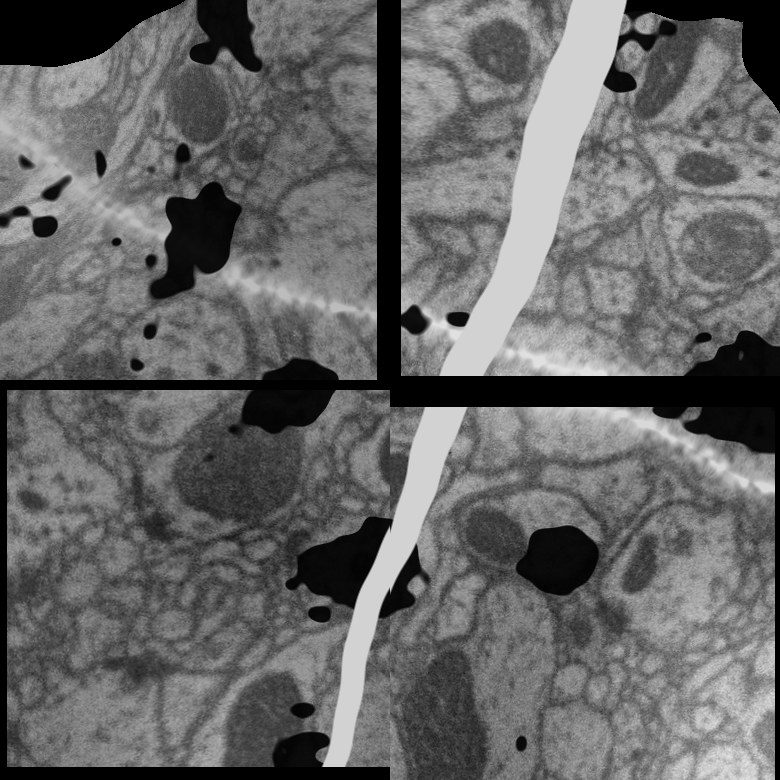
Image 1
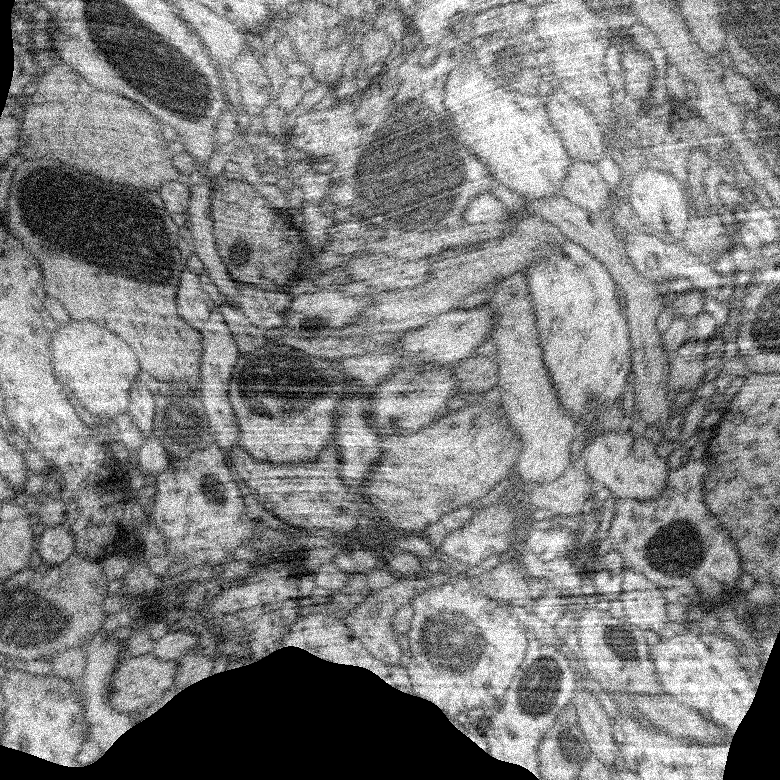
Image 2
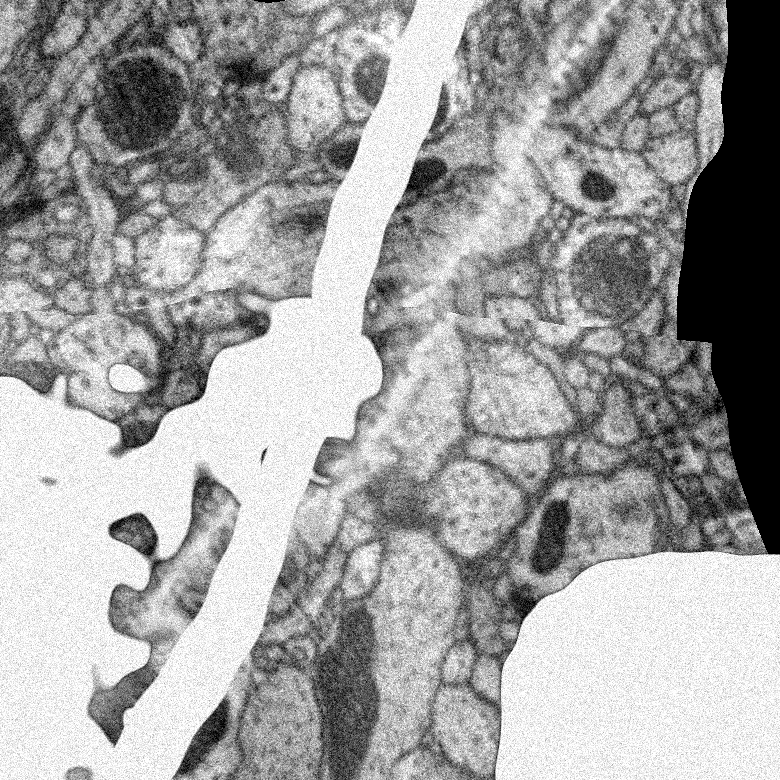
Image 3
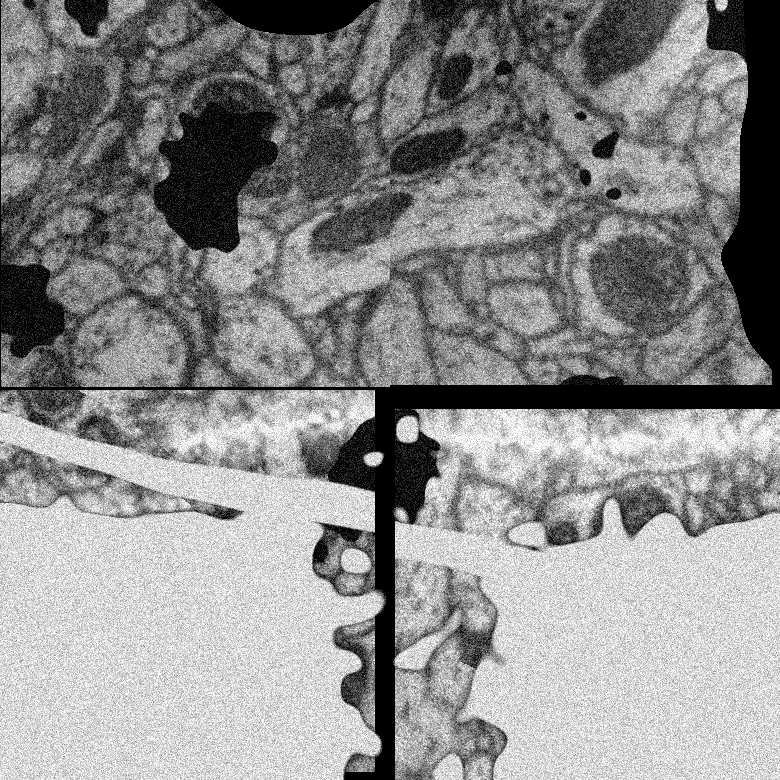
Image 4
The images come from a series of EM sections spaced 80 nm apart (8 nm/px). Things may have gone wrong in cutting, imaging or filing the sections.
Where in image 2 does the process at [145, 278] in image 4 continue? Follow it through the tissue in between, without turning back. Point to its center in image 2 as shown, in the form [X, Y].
[587, 190]

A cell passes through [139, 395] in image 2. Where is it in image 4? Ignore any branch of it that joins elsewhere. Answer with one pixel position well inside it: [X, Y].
[478, 776]

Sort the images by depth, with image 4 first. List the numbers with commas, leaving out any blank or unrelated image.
4, 3, 1, 2

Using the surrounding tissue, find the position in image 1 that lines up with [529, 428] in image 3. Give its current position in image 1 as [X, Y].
[607, 456]

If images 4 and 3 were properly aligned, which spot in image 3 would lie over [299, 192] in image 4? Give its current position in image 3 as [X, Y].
[219, 178]

